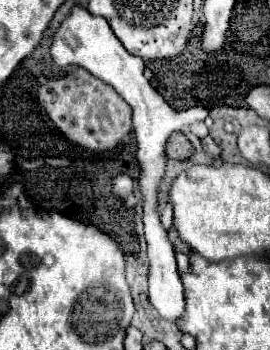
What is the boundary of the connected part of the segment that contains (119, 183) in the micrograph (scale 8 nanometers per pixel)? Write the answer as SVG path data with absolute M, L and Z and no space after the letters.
M118 175L114 179L114 185L112 185L112 191L116 197L120 199L128 199L134 191L134 179L130 175Z

